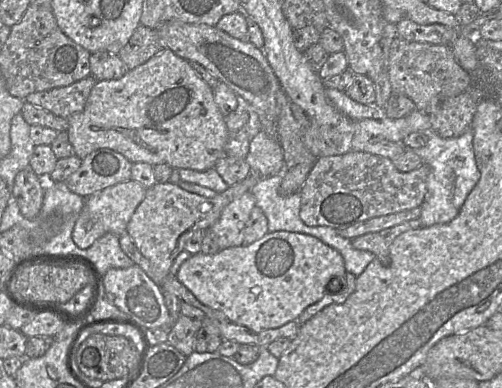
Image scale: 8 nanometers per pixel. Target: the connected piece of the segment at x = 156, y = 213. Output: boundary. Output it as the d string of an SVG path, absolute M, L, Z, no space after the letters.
M251 174L245 180L212 198L190 193L170 182L157 182L148 188L144 199L131 216L126 231L140 253L153 266L153 281L162 288L162 282L170 275L174 260L184 250L187 240L193 233L210 229L224 208L236 198L251 191L258 180L258 177Z

